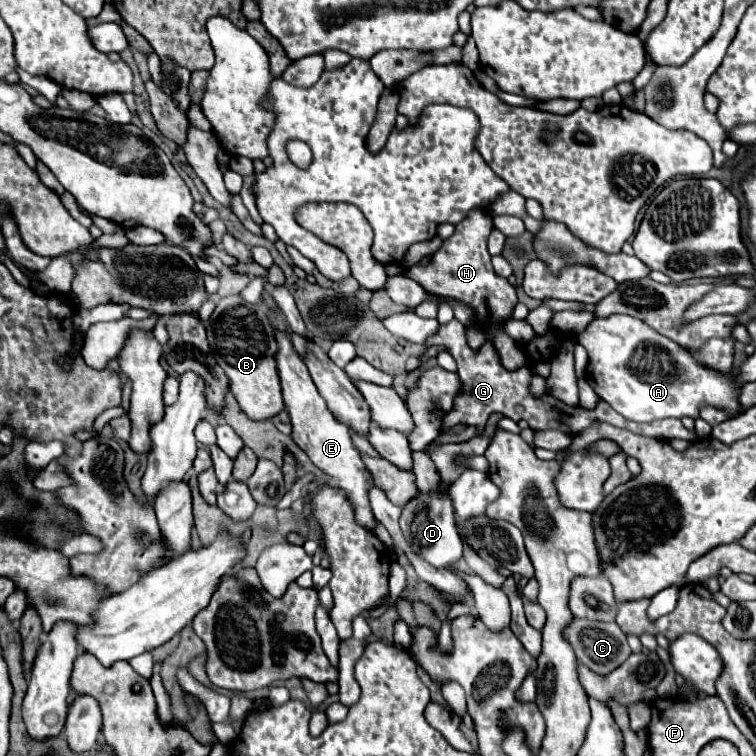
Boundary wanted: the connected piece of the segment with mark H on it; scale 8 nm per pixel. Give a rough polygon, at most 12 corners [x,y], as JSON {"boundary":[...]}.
{"boundary":[[471,212],[405,276],[503,324],[517,304],[487,252],[493,220]]}

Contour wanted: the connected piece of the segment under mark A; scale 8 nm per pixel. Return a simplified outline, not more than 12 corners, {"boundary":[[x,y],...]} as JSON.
{"boundary":[[627,314],[577,336],[587,380],[633,422],[737,418],[737,374]]}

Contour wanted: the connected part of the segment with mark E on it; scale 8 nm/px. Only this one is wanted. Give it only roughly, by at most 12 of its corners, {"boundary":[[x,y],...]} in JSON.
{"boundary":[[275,330],[275,362],[293,440],[337,480],[373,530],[369,476],[293,348]]}

